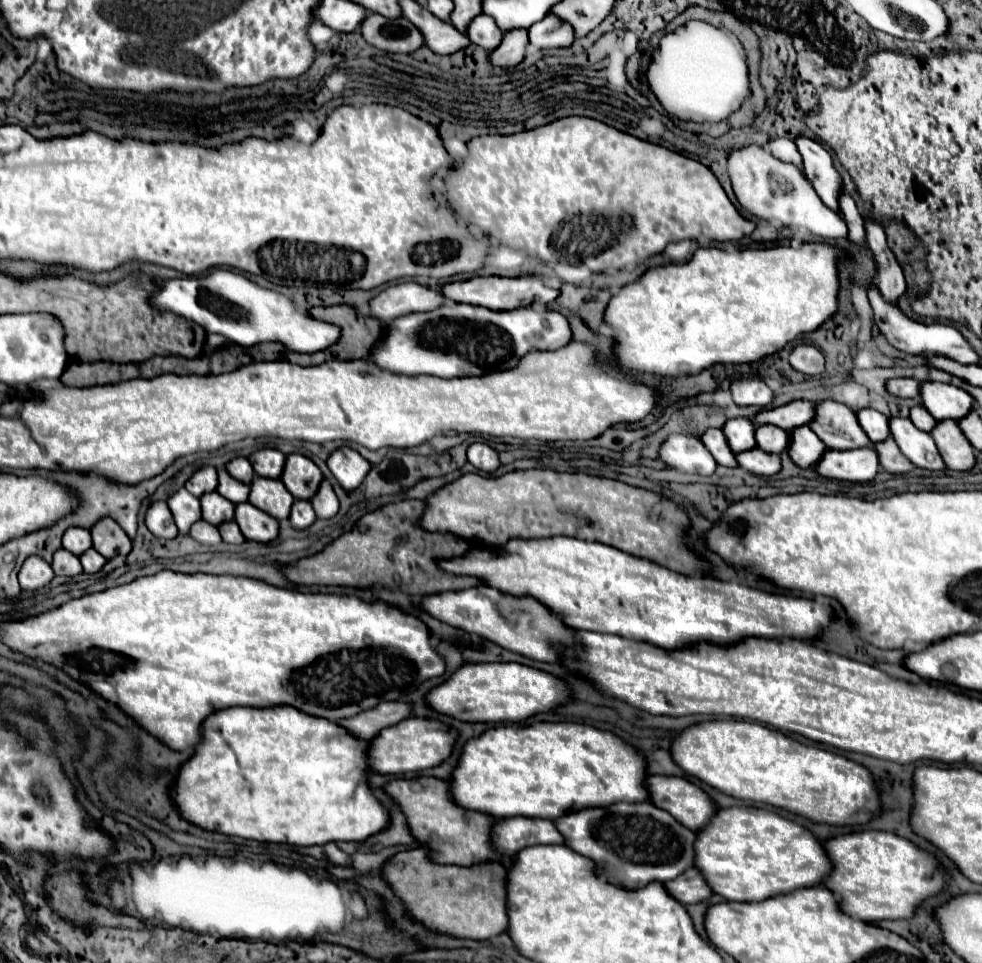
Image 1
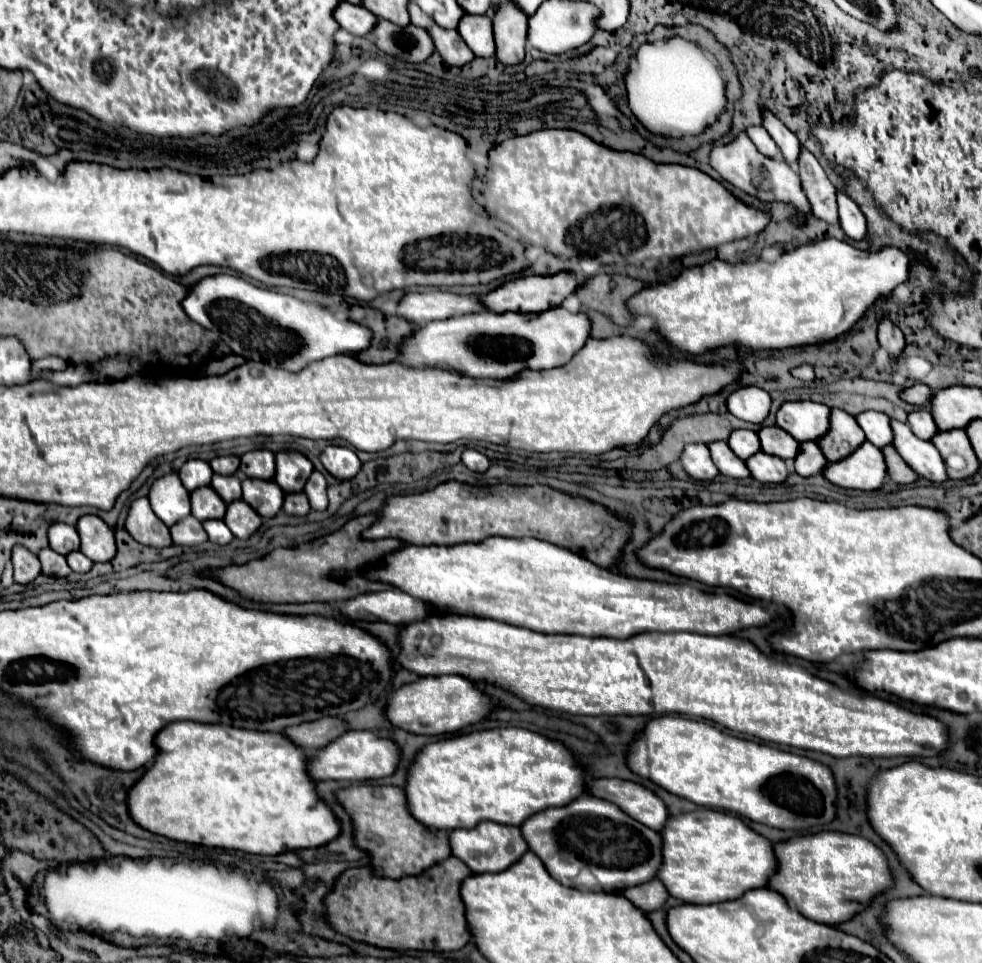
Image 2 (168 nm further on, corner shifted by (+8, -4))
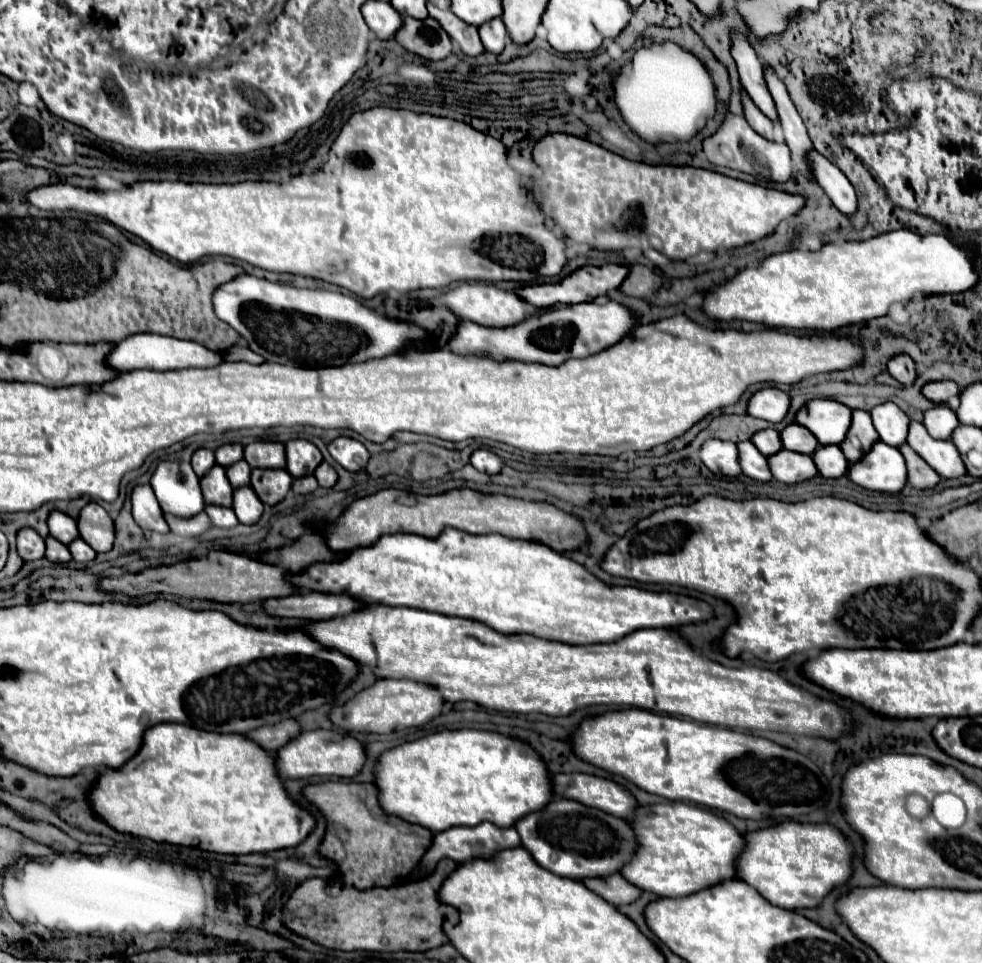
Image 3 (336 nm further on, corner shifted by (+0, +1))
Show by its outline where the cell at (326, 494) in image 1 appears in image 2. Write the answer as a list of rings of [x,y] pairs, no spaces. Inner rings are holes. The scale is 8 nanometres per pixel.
[[[312,472],[306,486],[304,486],[304,492],[308,494],[310,498],[310,506],[312,510],[326,510],[328,506],[328,498],[326,498],[326,480],[320,472]]]

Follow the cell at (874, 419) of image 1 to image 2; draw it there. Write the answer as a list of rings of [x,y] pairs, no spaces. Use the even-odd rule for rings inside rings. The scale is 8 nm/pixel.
[[[862,412],[856,416],[858,424],[862,426],[866,440],[878,448],[892,444],[894,436],[890,430],[890,418],[884,412]]]

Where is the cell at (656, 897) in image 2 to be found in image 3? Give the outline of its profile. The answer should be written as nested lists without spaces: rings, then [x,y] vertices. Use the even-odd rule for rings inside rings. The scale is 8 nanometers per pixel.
[[[614,873],[614,877],[604,877],[604,879],[586,879],[584,883],[590,891],[598,893],[600,897],[604,897],[606,901],[610,901],[616,907],[630,905],[630,903],[638,901],[642,895],[642,889],[638,889],[636,885],[632,885],[626,877],[622,877],[618,873]]]

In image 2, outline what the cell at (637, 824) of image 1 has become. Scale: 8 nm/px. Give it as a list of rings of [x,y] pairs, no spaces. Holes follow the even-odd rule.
[[[584,794],[568,806],[542,810],[542,814],[530,816],[520,826],[528,848],[538,854],[550,876],[560,884],[572,888],[580,884],[596,892],[618,892],[656,876],[662,862],[660,834],[610,804],[612,802]],[[586,882],[592,884],[586,886]]]

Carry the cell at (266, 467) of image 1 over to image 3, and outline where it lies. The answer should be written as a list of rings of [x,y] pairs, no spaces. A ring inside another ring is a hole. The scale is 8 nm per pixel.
[[[258,441],[244,447],[244,459],[250,467],[260,469],[284,469],[286,455],[284,445],[278,441]]]

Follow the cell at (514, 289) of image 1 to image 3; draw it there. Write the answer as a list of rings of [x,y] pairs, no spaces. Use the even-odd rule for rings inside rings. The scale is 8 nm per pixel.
[[[604,265],[604,267],[582,267],[574,271],[572,275],[564,277],[558,283],[542,283],[542,285],[526,285],[516,289],[516,295],[524,299],[526,303],[544,309],[556,303],[582,303],[582,301],[592,301],[598,295],[606,295],[612,289],[618,289],[622,283],[622,277],[626,277],[626,265]]]

